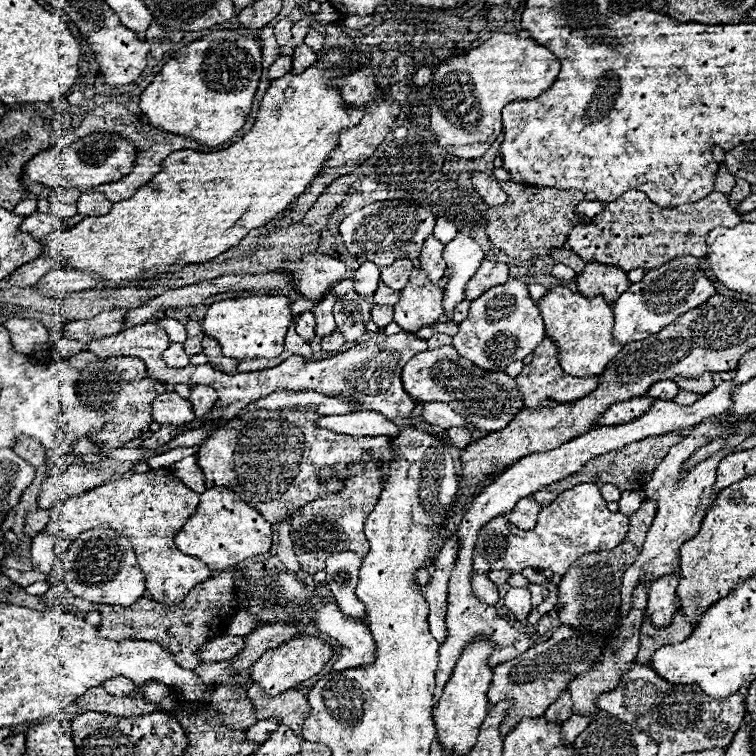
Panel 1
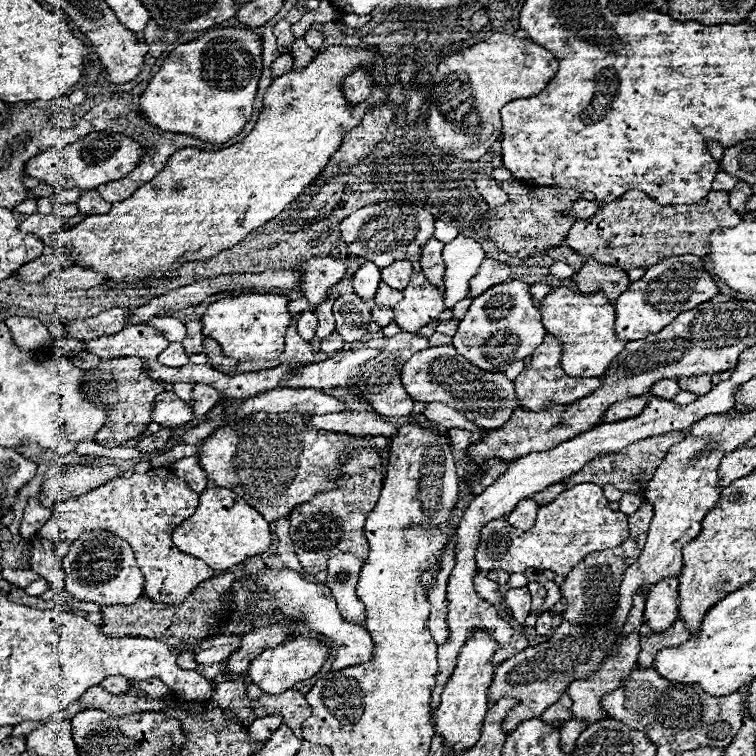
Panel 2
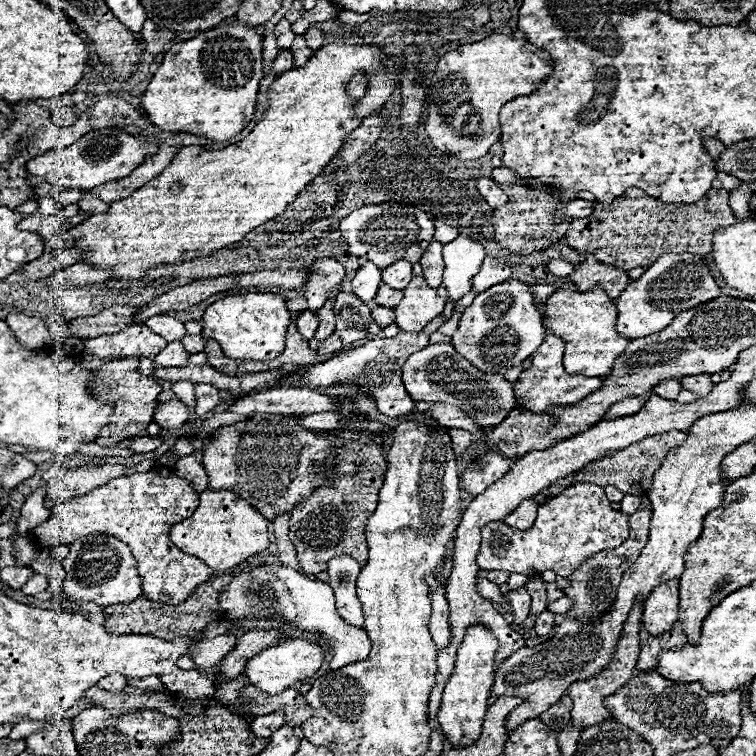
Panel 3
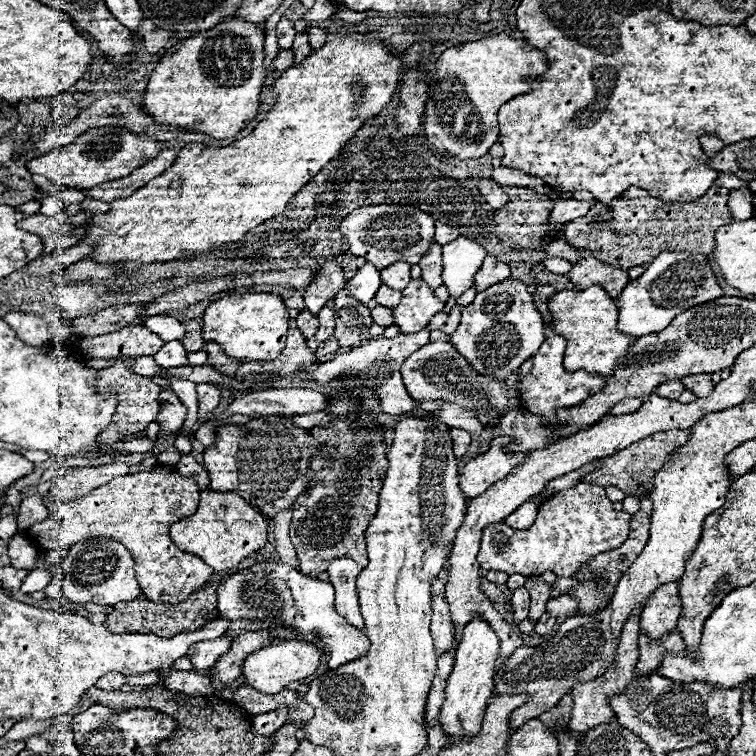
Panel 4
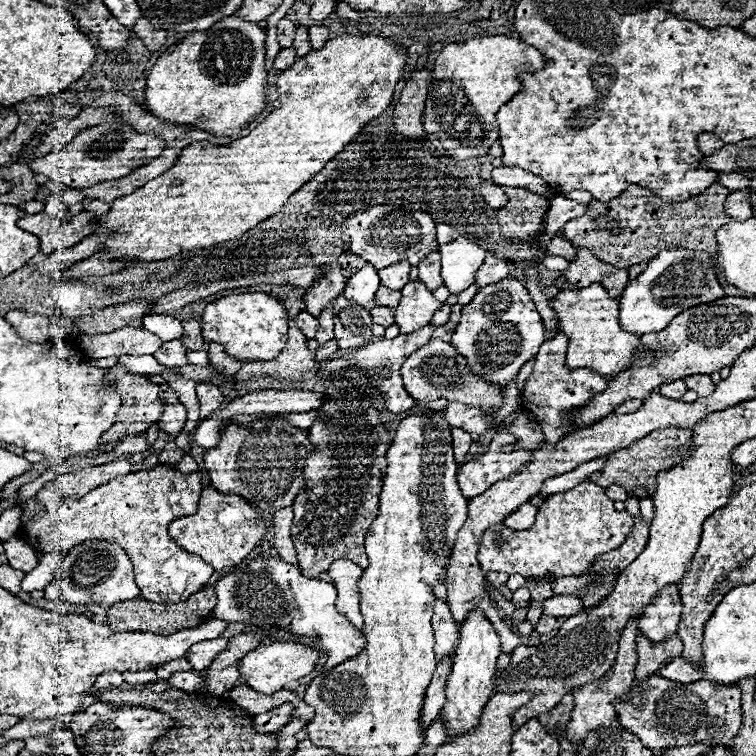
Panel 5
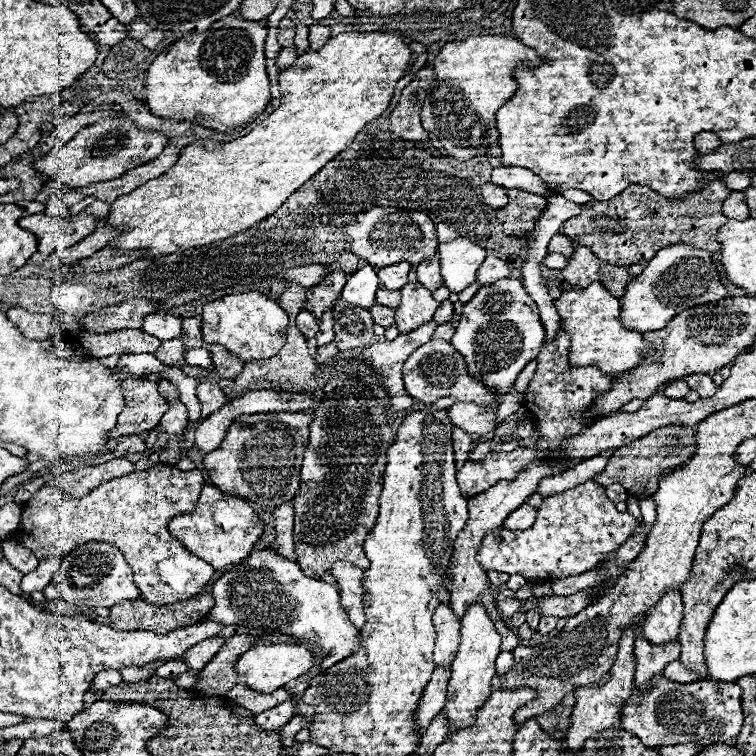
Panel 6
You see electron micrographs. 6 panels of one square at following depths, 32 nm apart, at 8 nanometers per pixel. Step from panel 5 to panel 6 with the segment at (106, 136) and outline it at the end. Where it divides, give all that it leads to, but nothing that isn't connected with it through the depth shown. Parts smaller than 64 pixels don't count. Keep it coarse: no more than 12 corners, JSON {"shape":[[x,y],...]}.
{"shape":[[102,118],[32,168],[70,188],[114,180],[166,148]]}

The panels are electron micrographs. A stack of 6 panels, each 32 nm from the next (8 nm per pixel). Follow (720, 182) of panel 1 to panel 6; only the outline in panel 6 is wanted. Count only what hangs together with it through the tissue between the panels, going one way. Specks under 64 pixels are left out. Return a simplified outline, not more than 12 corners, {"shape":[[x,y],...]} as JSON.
{"shape":[[740,172],[722,176],[722,182],[732,190],[746,190],[750,178]]}

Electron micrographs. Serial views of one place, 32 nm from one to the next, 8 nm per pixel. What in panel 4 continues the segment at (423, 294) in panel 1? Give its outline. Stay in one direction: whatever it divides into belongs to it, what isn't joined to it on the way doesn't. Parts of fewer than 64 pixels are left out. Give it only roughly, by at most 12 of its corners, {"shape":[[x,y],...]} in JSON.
{"shape":[[412,278],[392,310],[400,332],[420,332],[446,304]]}

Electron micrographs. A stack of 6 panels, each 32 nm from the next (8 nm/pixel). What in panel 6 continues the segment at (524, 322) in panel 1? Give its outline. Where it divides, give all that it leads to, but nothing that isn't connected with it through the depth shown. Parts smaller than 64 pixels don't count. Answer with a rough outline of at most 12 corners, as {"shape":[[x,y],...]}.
{"shape":[[514,278],[464,304],[450,342],[502,400],[546,336]]}

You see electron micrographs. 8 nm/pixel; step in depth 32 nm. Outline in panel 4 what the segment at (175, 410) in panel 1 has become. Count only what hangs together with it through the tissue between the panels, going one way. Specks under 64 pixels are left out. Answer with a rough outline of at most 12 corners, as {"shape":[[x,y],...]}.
{"shape":[[172,390],[160,392],[156,422],[176,432],[186,422],[186,406]]}

